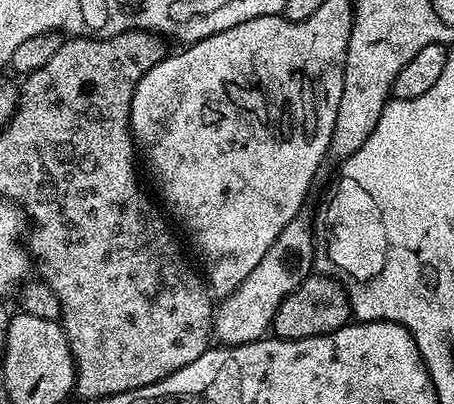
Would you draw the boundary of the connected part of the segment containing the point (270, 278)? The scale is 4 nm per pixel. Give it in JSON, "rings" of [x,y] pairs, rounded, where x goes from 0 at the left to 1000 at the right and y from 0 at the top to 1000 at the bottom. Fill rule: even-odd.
{"rings":[[[654,535],[621,564],[612,594],[595,604],[586,634],[568,644],[559,673],[515,713],[515,723],[491,740],[493,748],[474,760],[467,790],[467,824],[478,849],[509,861],[531,856],[544,847],[568,847],[593,824],[604,782],[630,738],[656,713],[689,676],[687,656],[687,592],[692,587],[689,562],[670,542],[670,535]]]}

